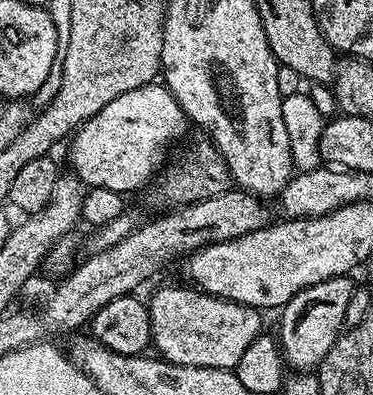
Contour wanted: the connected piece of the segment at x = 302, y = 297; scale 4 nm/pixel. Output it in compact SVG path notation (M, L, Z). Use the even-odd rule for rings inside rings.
M349 276L324 279L324 283L316 283L304 291L300 291L288 304L282 306L280 310L282 322L278 325L276 337L280 342L285 364L289 366L289 368L291 365L291 370L317 370L318 362L324 359L324 355L328 355L328 351L332 351L332 347L337 343L340 334L343 332L344 326L346 325L344 311L348 311L348 299L352 299L352 291L355 286L355 282L350 280L351 278Z

